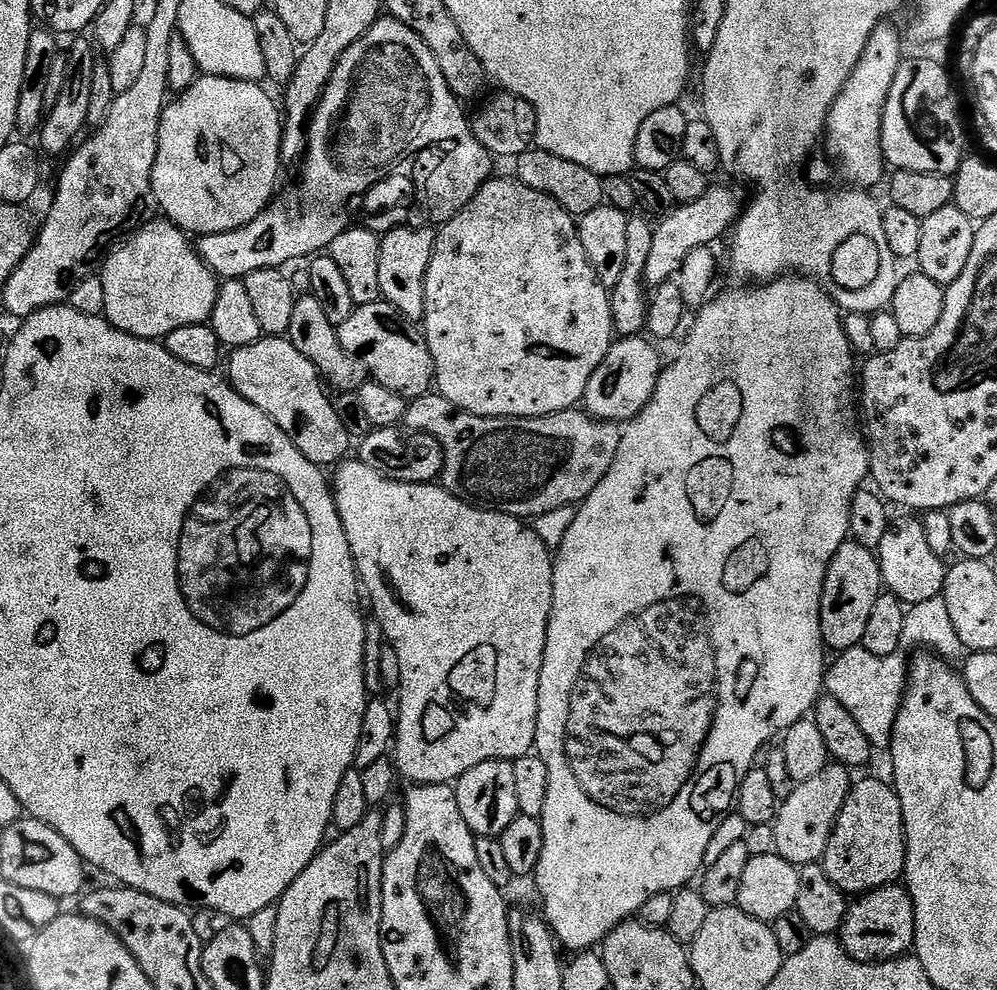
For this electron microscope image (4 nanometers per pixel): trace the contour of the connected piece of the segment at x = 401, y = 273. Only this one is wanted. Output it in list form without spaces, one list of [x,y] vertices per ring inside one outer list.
[[[396,228],[383,233],[378,258],[378,286],[380,295],[394,306],[407,320],[423,321],[424,279],[430,266],[432,248],[436,244],[436,232],[428,228]]]

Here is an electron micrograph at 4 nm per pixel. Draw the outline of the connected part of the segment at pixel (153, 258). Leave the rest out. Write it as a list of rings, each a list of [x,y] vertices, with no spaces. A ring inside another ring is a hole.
[[[153,219],[131,238],[125,239],[120,247],[103,261],[102,271],[99,273],[102,287],[106,289],[104,319],[126,334],[157,342],[174,334],[174,330],[179,330],[181,326],[208,324],[220,289],[216,273],[208,269],[193,241],[176,225],[168,223],[167,219],[159,219]]]

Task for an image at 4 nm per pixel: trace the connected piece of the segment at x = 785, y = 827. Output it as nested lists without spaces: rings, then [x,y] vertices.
[[[832,762],[822,770],[822,774],[810,778],[810,782],[795,785],[791,794],[783,797],[772,824],[775,855],[786,858],[786,862],[797,866],[819,864],[823,861],[826,846],[832,837],[832,828],[850,791],[848,776],[849,769]]]

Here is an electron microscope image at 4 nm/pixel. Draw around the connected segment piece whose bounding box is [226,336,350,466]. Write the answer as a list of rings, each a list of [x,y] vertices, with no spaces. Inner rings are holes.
[[[264,336],[250,346],[235,349],[229,356],[232,357],[229,360],[227,357],[226,360],[226,368],[228,364],[227,383],[232,385],[238,395],[246,398],[246,402],[258,406],[258,410],[262,410],[262,414],[271,418],[284,431],[286,438],[290,438],[290,442],[294,442],[294,446],[307,460],[321,466],[327,466],[327,464],[336,466],[349,455],[350,438],[342,426],[342,421],[338,418],[333,397],[330,395],[329,389],[322,383],[320,372],[306,358],[306,354],[302,354],[302,350],[294,347],[285,337]]]

